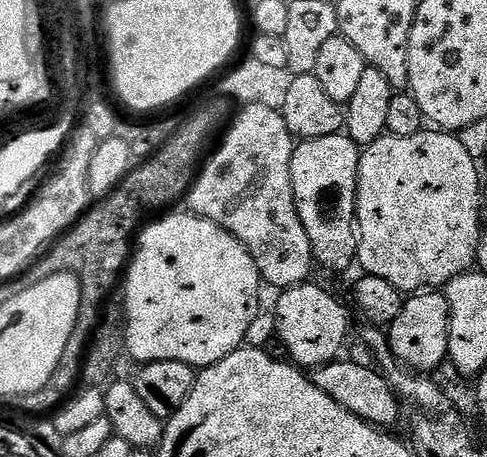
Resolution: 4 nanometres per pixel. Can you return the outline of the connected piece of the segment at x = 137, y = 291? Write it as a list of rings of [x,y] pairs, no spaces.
[[[177,212],[150,221],[136,239],[135,253],[123,282],[125,349],[137,364],[179,360],[194,368],[214,366],[232,350],[242,349],[251,320],[262,313],[261,273],[255,268],[255,260],[251,260],[251,252],[231,232],[192,212],[173,213]]]

